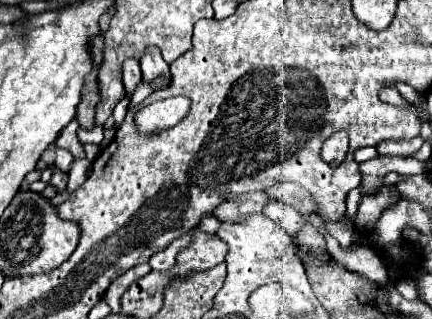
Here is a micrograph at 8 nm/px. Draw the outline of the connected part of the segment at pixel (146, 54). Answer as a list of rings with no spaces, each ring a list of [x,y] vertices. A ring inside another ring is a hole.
[[[151,45],[151,47],[147,47],[143,51],[139,63],[141,63],[143,79],[147,79],[147,81],[151,81],[151,79],[155,79],[159,75],[167,75],[169,73],[169,65],[165,63],[165,59],[161,57],[159,47],[155,47],[155,45]]]

